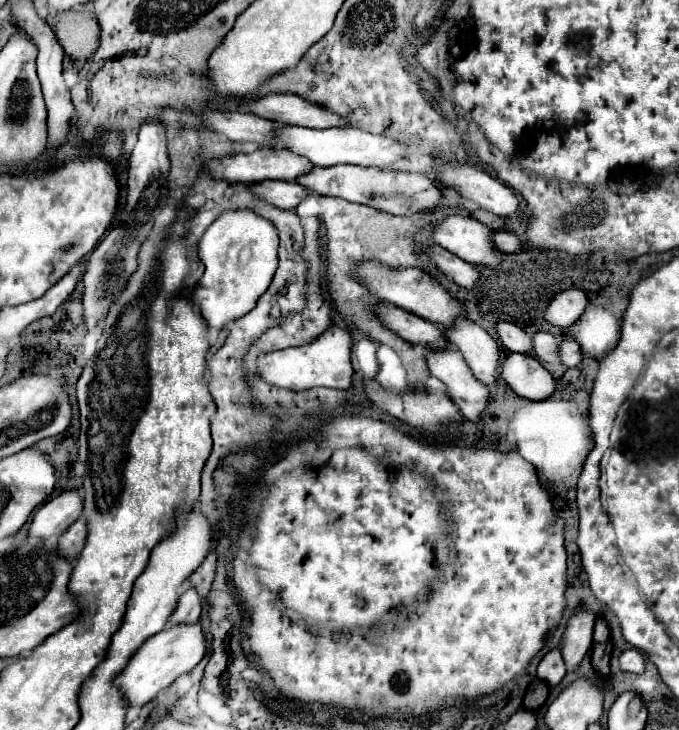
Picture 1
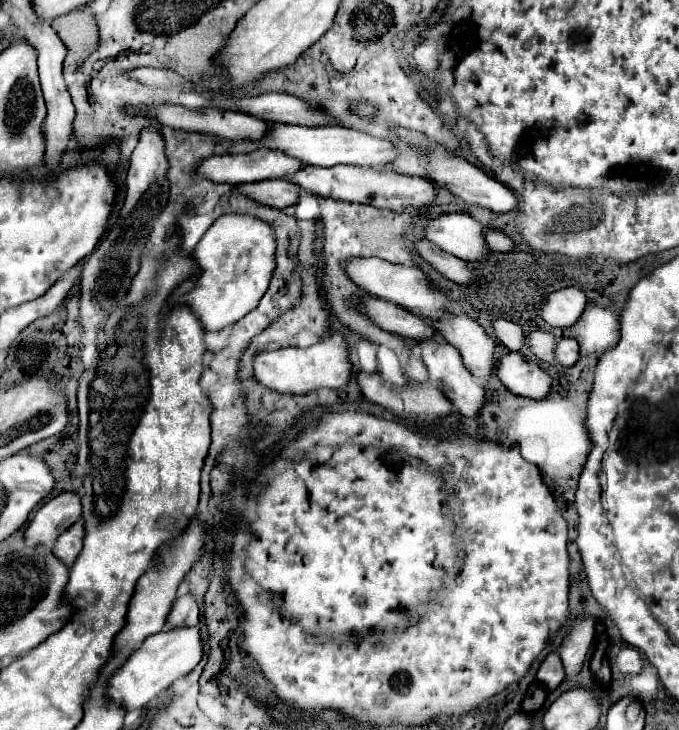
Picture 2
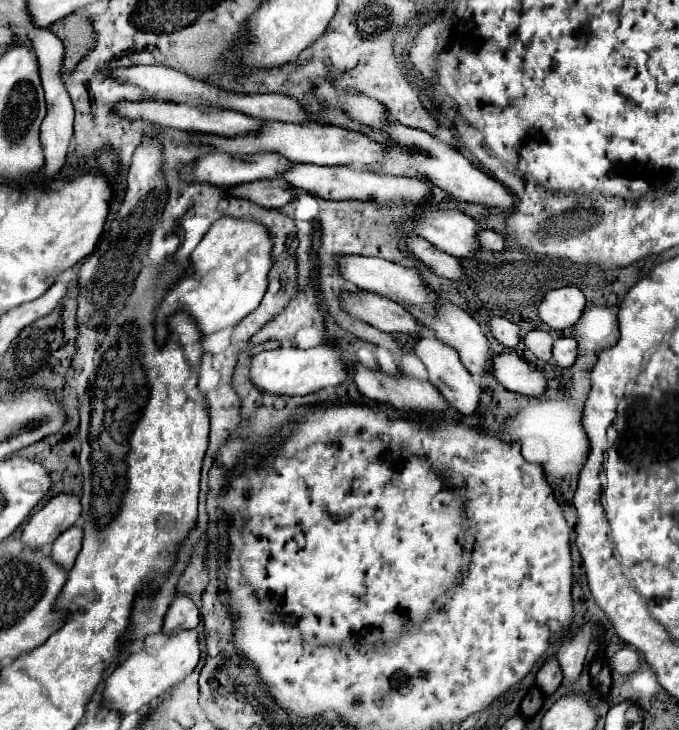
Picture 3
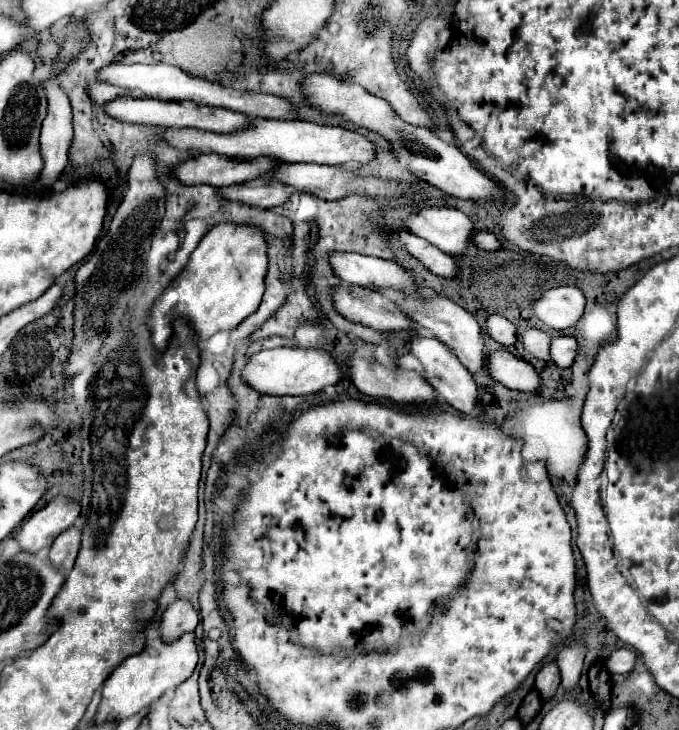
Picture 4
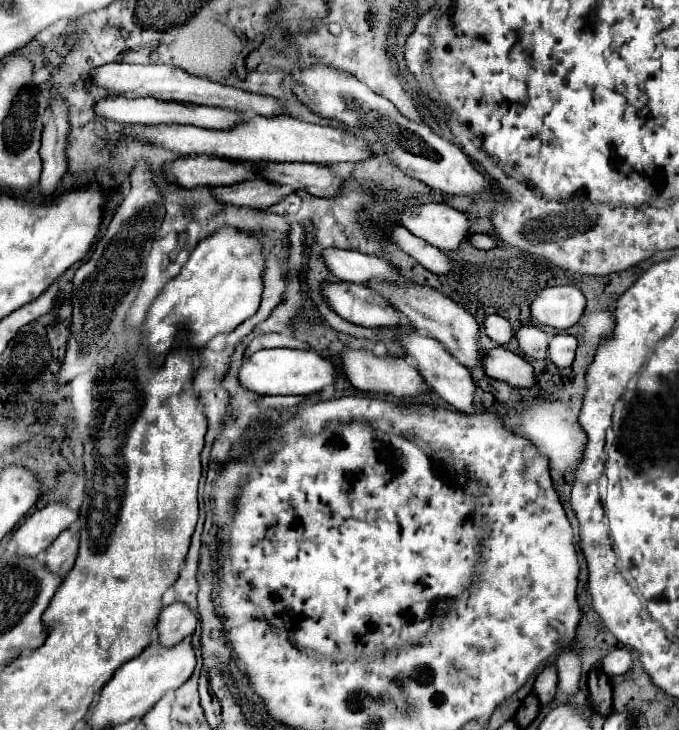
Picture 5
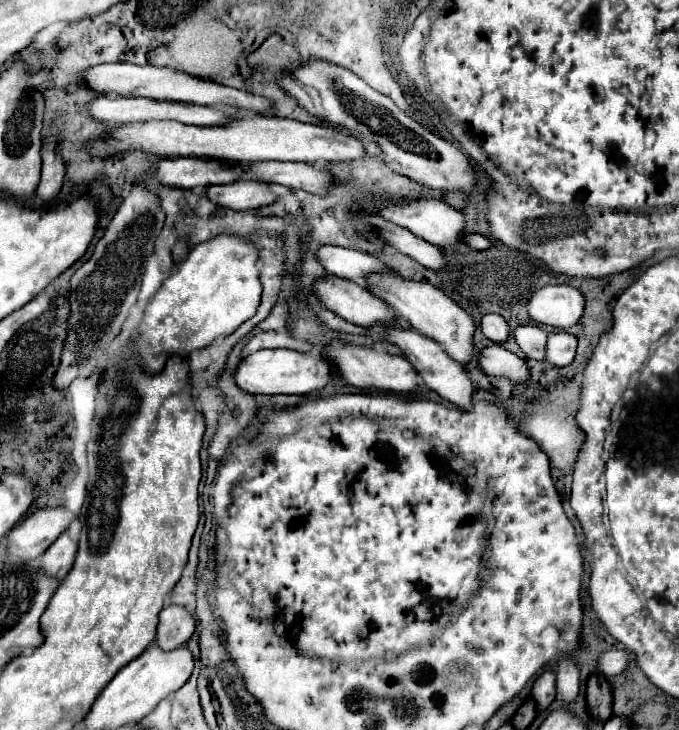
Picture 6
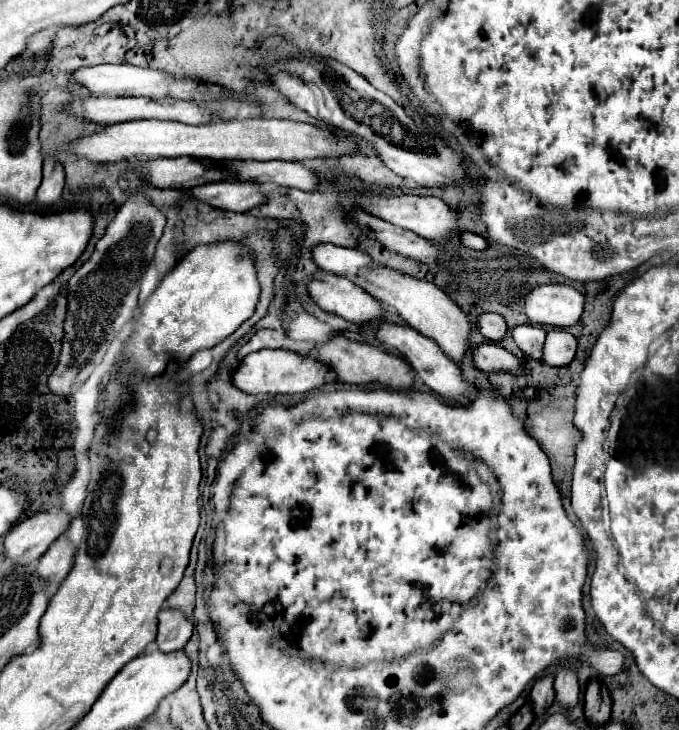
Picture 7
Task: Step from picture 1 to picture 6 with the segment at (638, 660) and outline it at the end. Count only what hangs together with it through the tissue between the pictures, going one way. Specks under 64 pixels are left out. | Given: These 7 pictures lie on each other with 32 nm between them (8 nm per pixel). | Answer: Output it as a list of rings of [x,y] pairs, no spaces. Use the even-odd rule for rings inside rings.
[[[610,650],[610,652],[604,652],[598,656],[596,666],[604,676],[615,676],[628,666],[628,656],[626,656],[626,652]]]

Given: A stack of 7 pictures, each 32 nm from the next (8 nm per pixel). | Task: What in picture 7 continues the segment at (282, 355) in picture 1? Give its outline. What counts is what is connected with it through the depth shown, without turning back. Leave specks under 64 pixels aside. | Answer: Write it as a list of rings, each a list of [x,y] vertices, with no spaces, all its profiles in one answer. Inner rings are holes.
[[[258,350],[242,358],[232,376],[232,384],[248,394],[304,394],[326,382],[328,368],[312,356],[300,356],[290,350]]]

